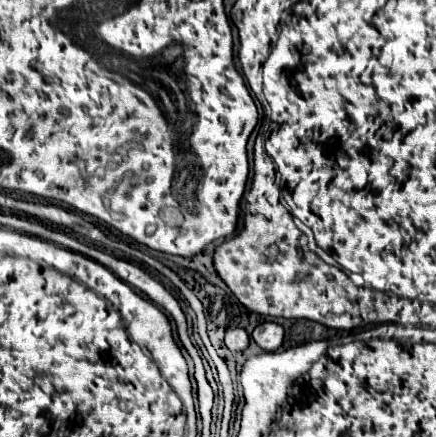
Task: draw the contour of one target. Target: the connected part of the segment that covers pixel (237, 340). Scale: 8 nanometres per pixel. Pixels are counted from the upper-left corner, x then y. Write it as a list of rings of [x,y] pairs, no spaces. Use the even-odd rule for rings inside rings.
[[[235,328],[235,330],[227,330],[225,334],[225,344],[229,350],[233,352],[239,352],[239,350],[245,350],[249,346],[249,334],[241,328]]]

